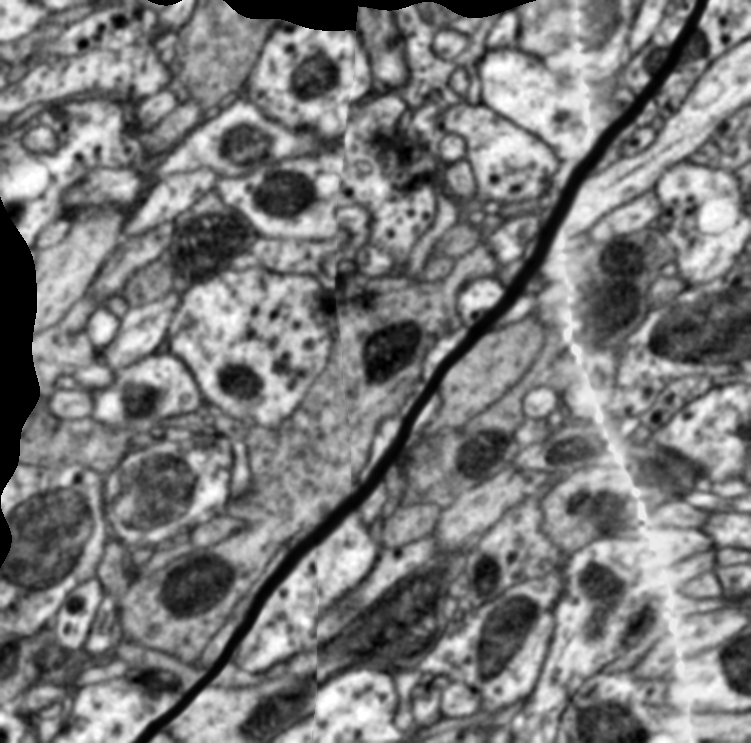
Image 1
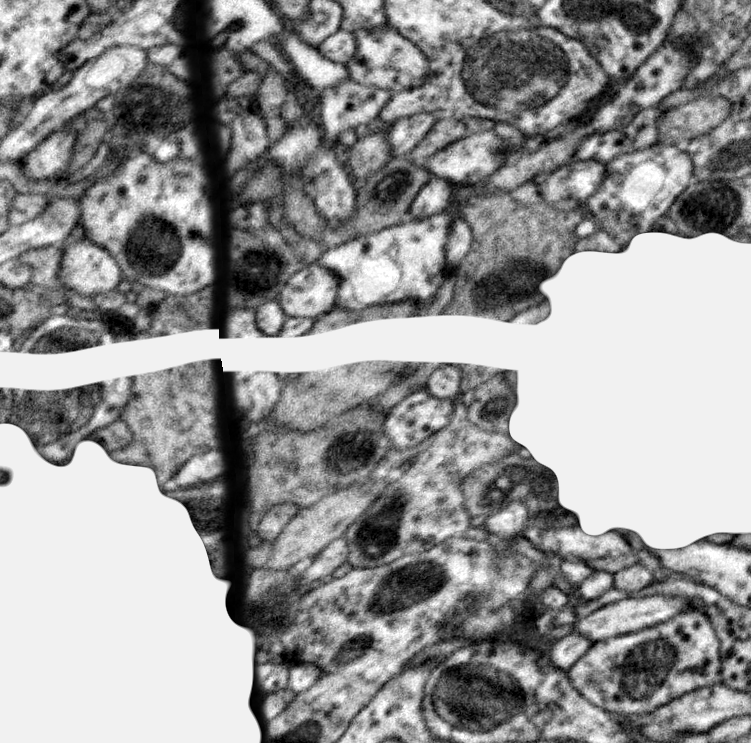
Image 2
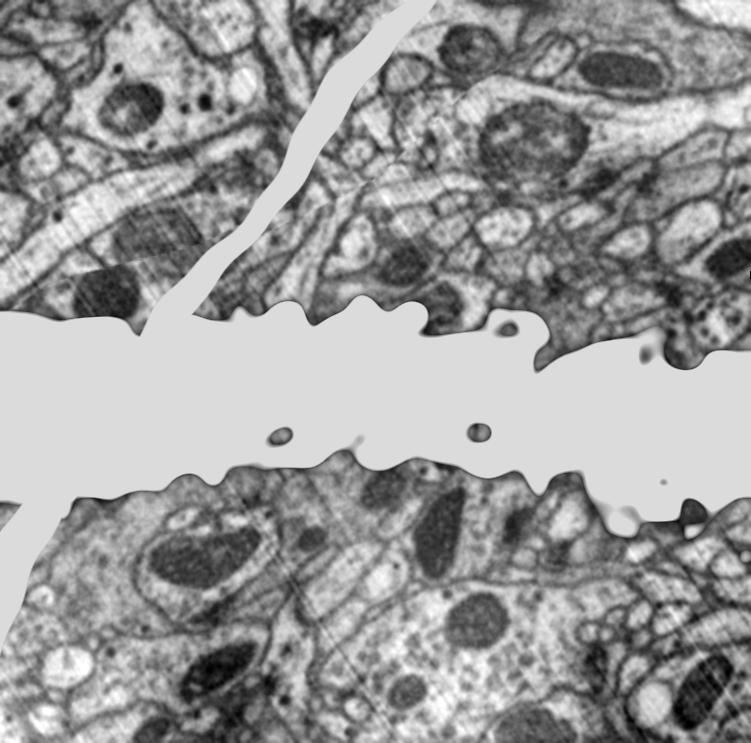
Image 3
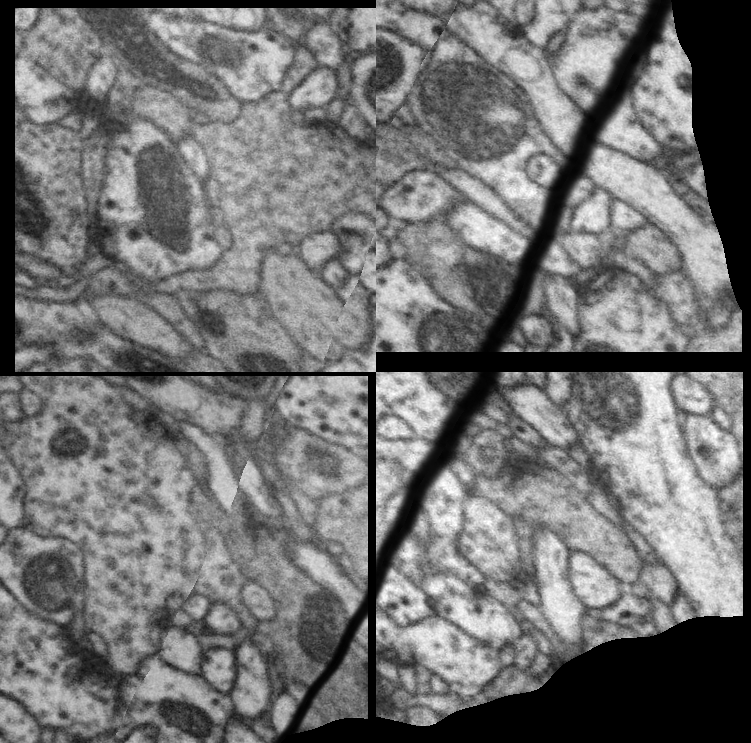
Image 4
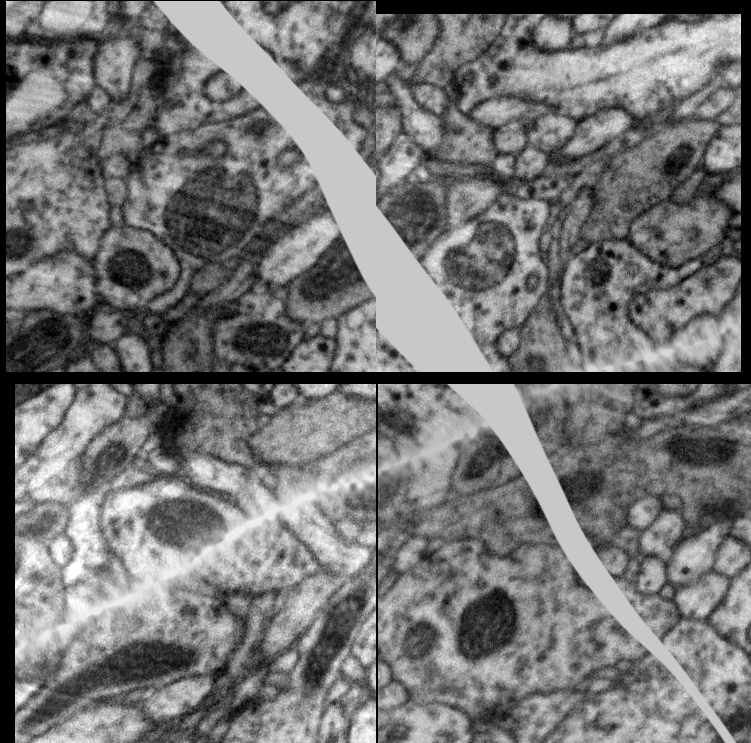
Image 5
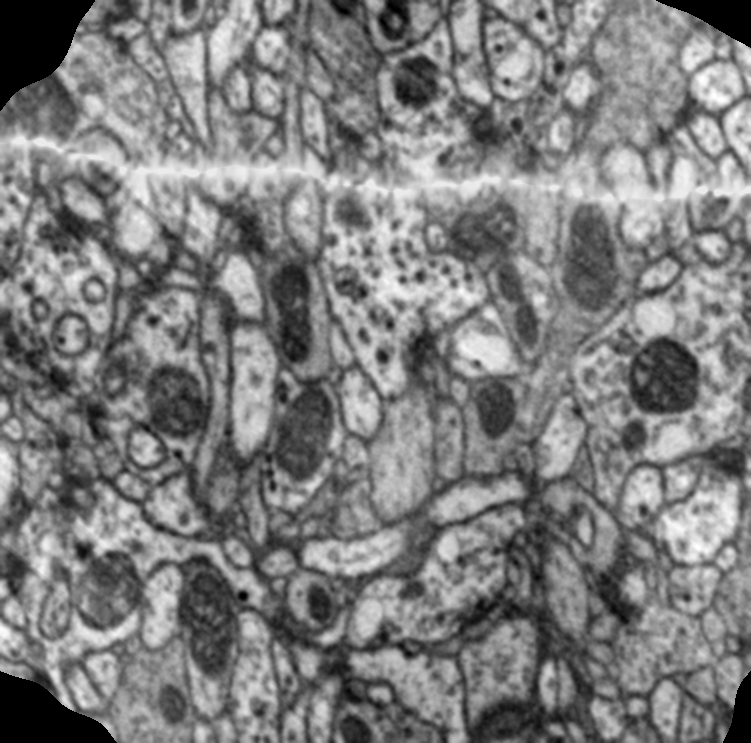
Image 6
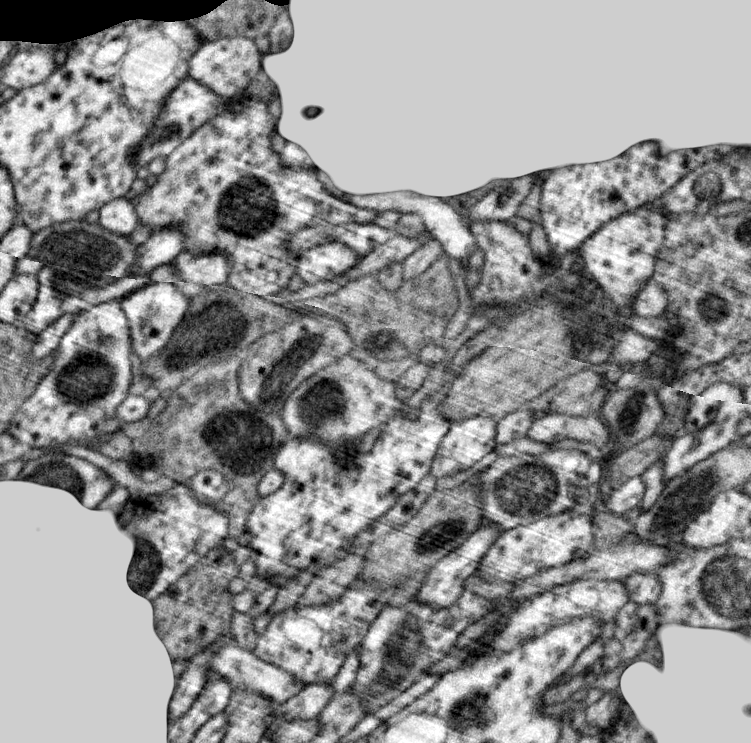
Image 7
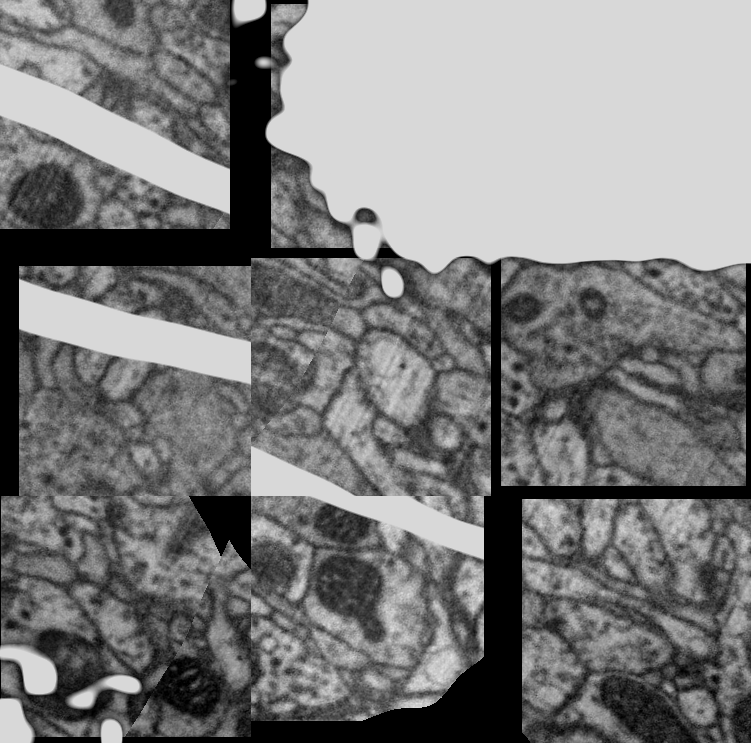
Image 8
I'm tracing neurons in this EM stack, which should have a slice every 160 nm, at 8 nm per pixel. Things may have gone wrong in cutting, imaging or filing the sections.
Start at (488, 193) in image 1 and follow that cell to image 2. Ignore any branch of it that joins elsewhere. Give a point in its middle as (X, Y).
(388, 61)

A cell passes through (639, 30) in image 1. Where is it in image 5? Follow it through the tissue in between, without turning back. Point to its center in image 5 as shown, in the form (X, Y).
(551, 33)

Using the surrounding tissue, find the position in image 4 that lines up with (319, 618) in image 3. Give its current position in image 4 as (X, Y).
(133, 346)

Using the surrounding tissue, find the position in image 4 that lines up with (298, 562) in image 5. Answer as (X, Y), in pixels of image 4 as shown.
(141, 288)

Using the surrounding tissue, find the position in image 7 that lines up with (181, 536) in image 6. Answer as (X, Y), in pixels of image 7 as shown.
(652, 548)

